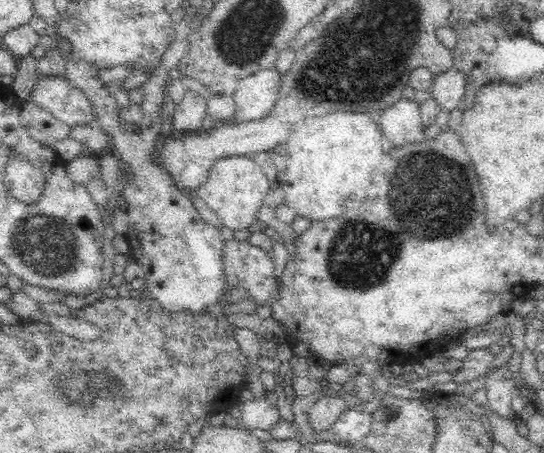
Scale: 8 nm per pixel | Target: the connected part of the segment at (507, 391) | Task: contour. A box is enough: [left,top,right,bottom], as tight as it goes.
[484,367,517,417]

